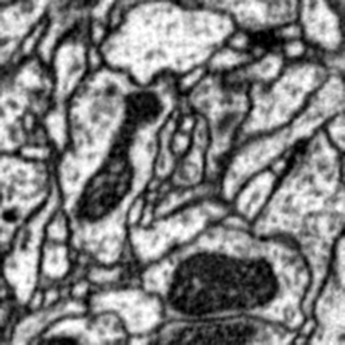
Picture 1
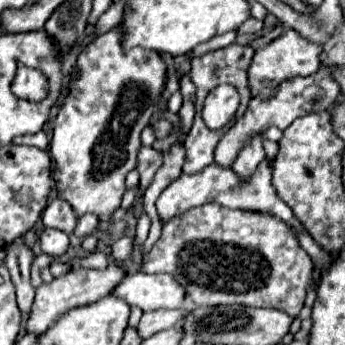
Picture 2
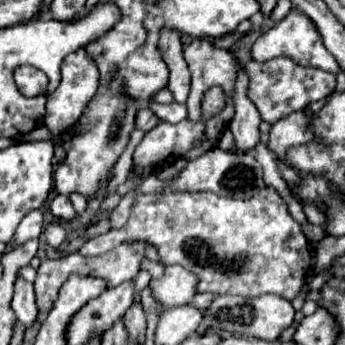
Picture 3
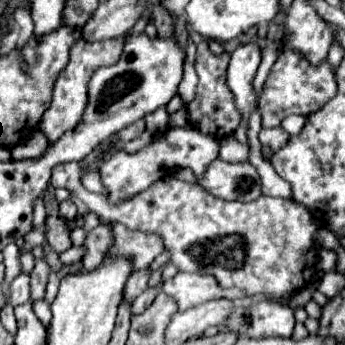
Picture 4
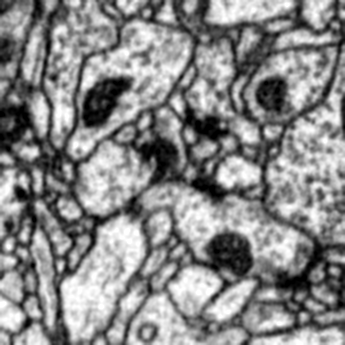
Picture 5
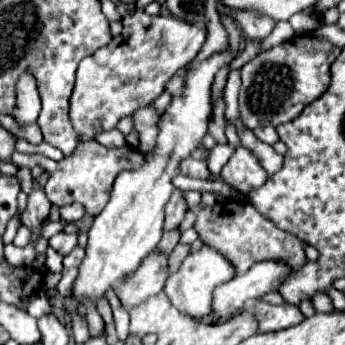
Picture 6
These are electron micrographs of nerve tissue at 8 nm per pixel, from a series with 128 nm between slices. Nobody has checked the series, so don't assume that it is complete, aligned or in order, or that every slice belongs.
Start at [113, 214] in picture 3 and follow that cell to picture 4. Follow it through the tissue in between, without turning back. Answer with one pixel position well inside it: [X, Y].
[96, 242]

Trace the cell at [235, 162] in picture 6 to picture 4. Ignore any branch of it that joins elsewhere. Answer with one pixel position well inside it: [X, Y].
[233, 182]

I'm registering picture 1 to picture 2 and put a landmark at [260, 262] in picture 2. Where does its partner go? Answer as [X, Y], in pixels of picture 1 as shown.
[264, 281]

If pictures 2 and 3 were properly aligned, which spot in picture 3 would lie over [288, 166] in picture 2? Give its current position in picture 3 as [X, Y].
[286, 158]

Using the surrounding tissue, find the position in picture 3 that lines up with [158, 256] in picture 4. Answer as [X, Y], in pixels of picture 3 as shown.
[156, 249]

